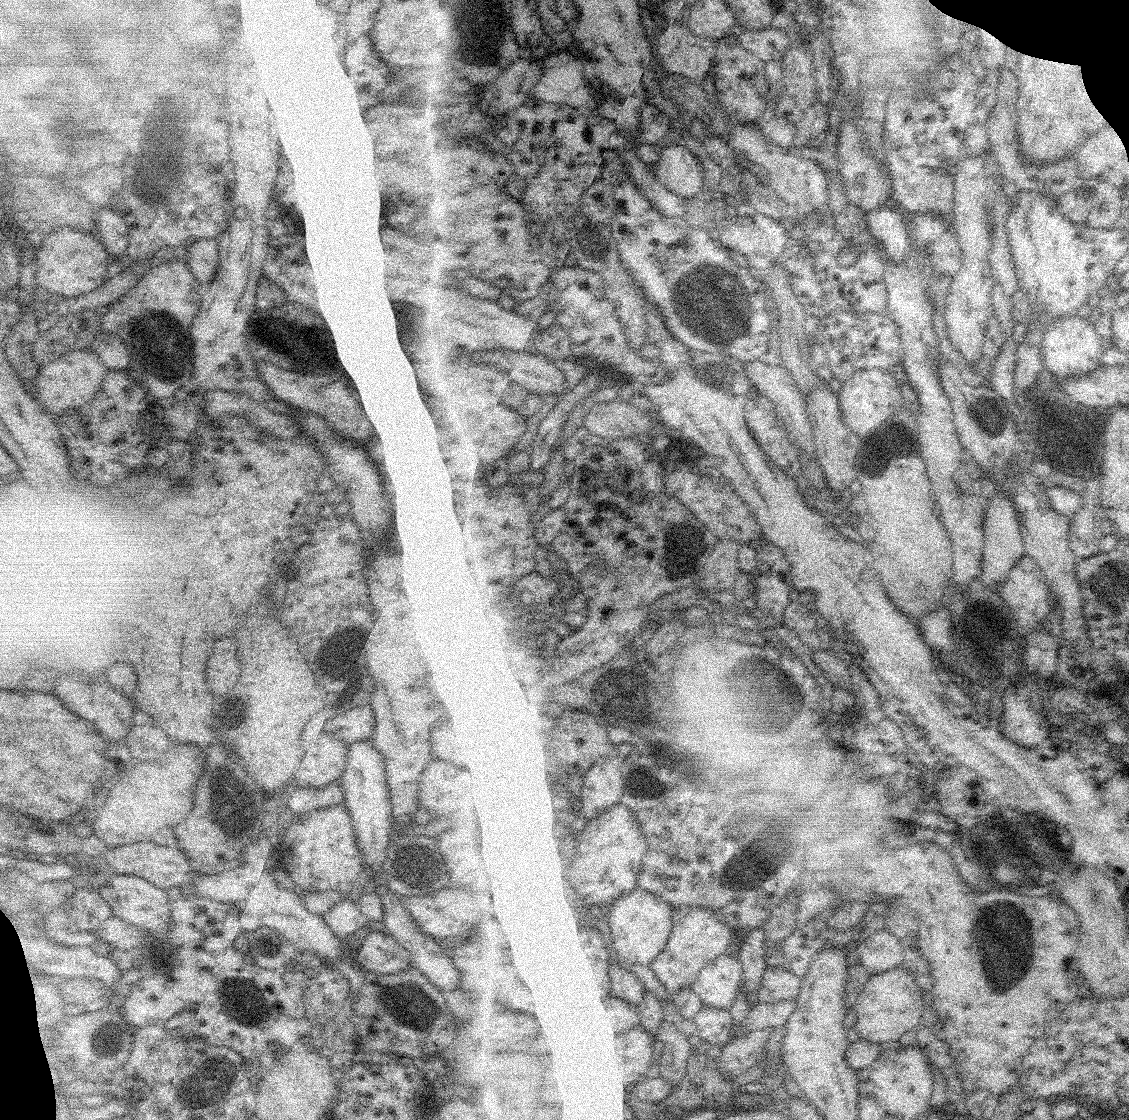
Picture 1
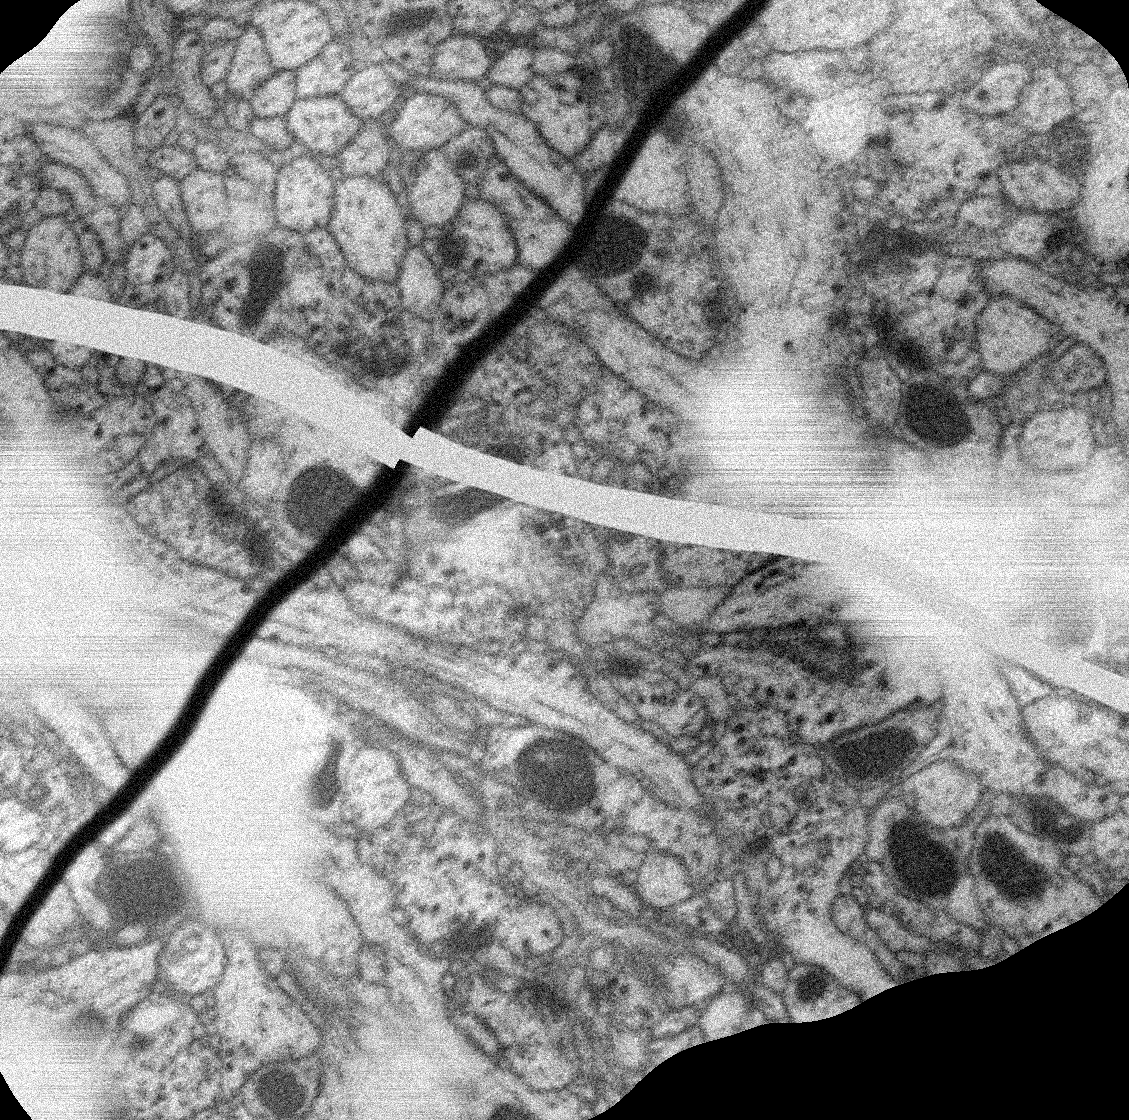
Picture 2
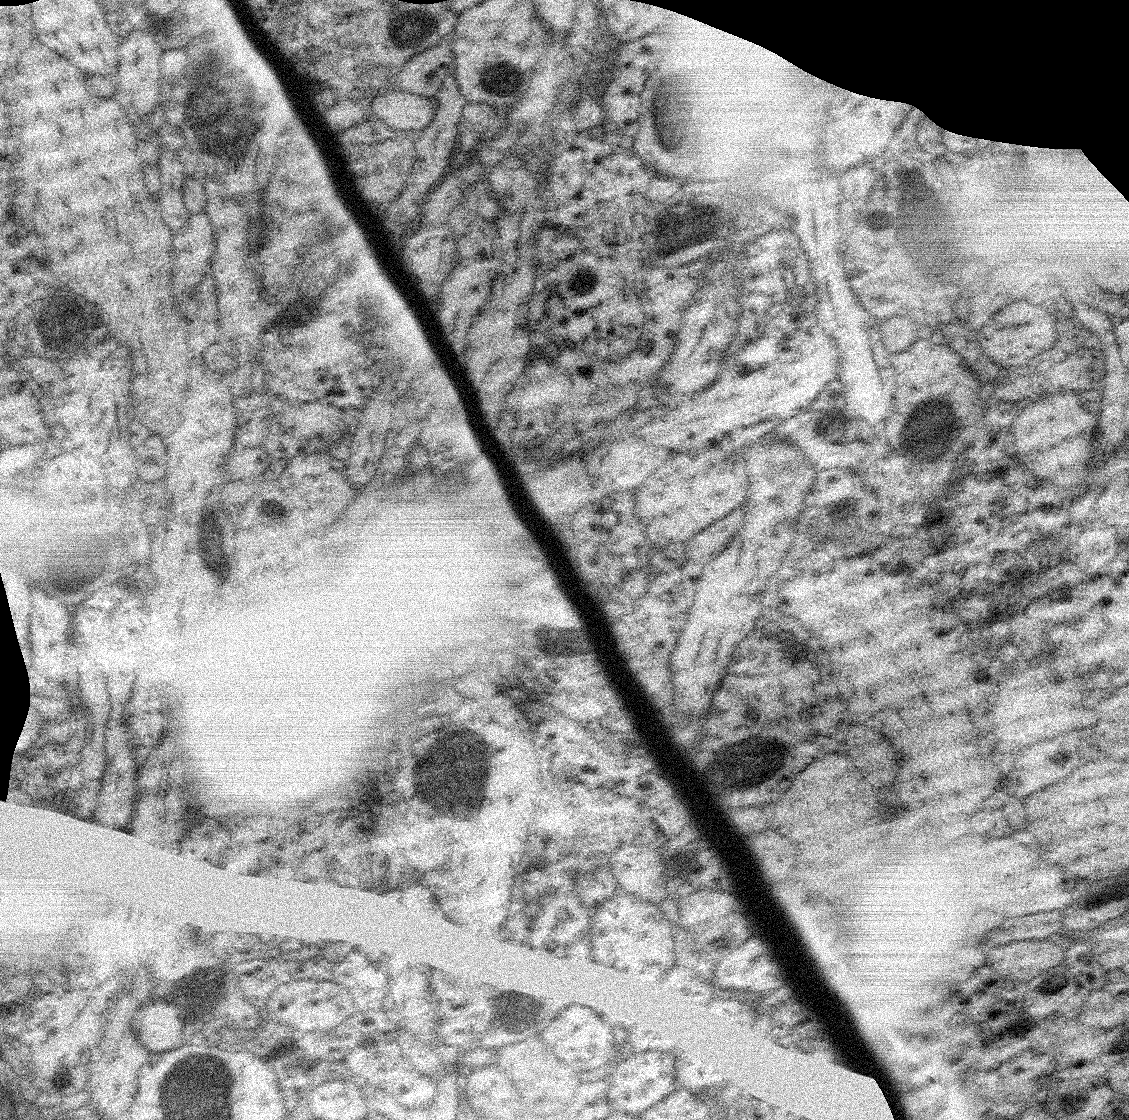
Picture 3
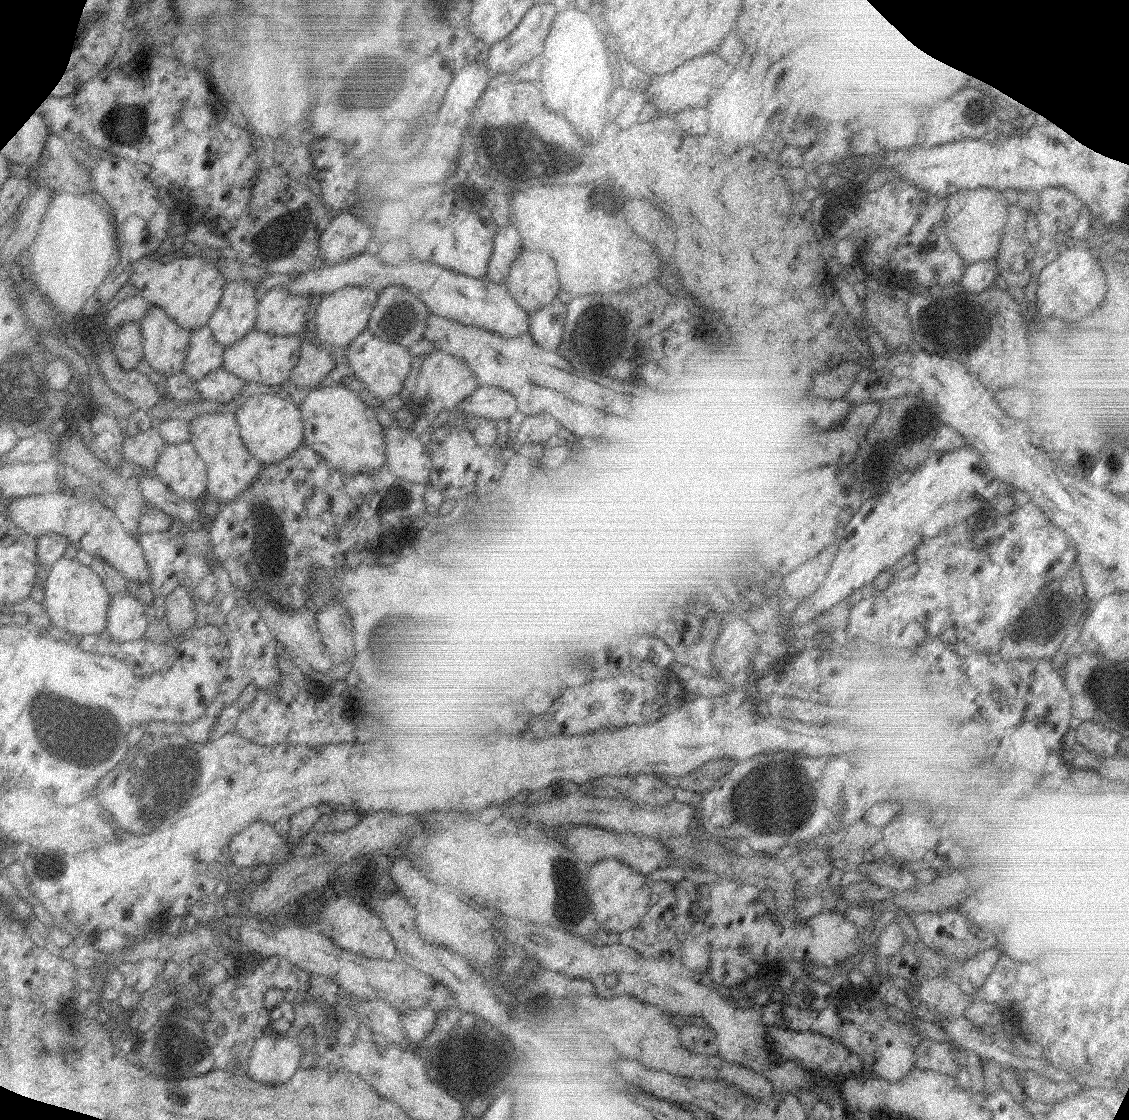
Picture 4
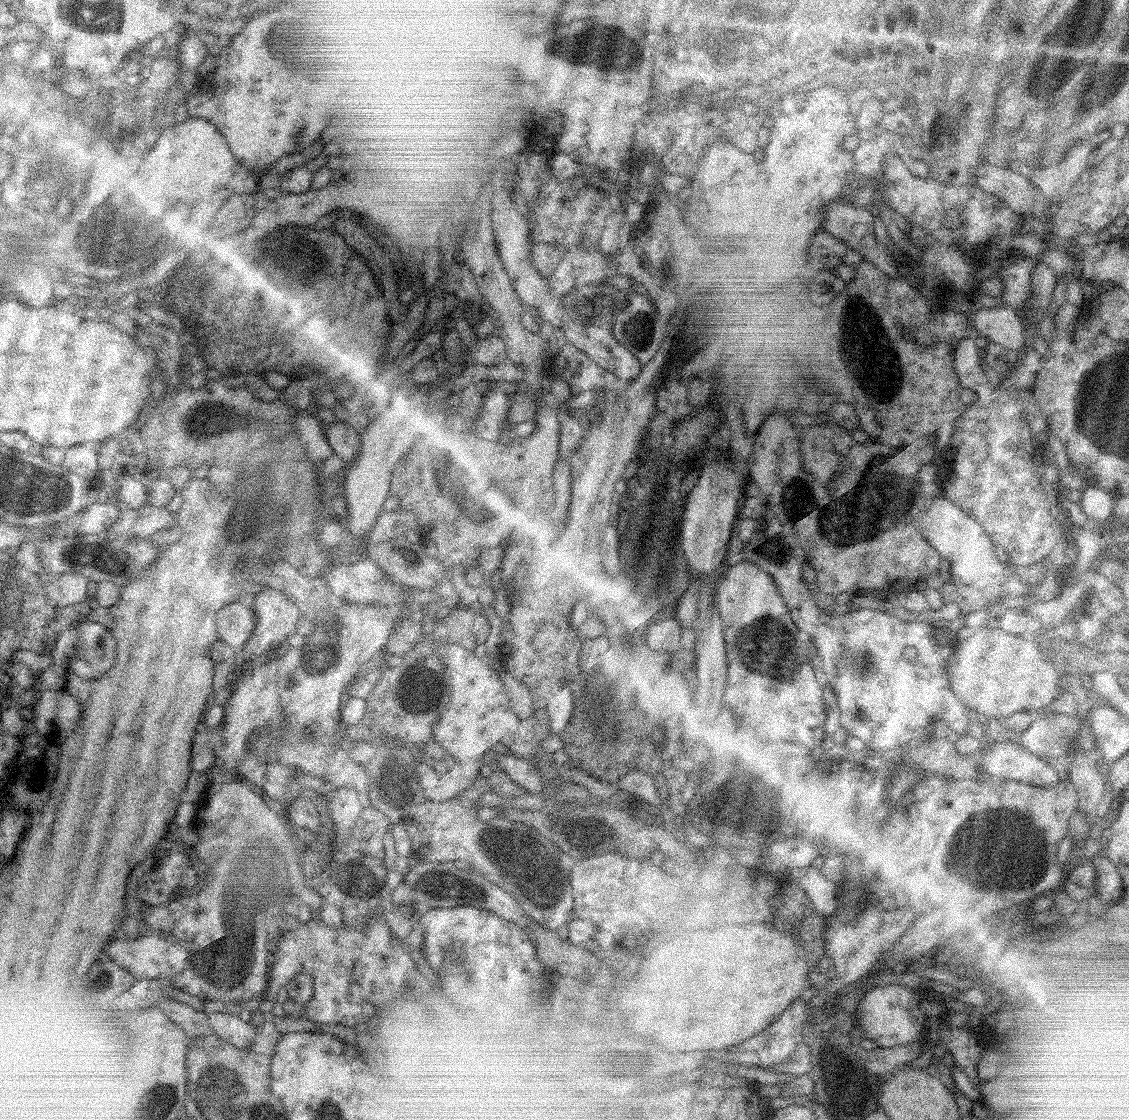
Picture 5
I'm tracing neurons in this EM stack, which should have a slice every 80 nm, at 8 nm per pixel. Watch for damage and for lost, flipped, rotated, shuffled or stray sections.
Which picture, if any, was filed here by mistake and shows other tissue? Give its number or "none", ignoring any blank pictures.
5

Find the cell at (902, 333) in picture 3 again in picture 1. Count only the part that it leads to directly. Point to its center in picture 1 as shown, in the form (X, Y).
(202, 258)

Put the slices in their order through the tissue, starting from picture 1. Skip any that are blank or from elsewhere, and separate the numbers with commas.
1, 4, 2, 3

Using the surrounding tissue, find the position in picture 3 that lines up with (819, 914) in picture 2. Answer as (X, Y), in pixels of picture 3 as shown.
(552, 128)

